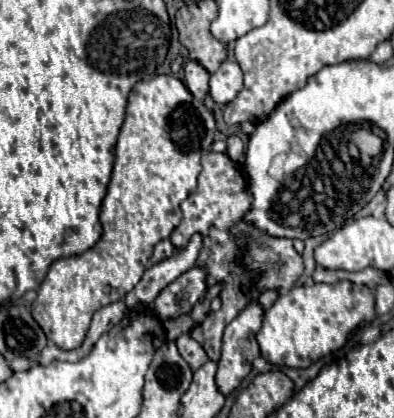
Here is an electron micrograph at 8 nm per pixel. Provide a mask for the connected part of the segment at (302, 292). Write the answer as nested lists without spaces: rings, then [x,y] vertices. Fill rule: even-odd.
[[[352,282],[296,286],[288,294],[280,294],[274,306],[266,310],[256,340],[268,362],[290,368],[308,368],[328,352],[340,350],[360,322],[368,324],[374,318],[374,296],[368,286],[358,286]]]

